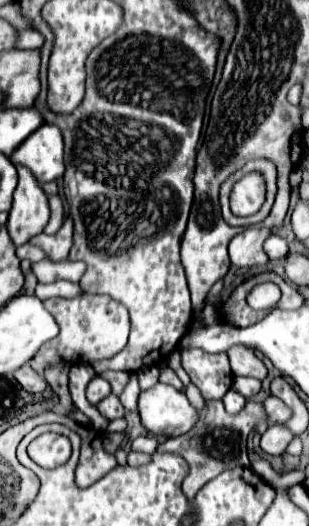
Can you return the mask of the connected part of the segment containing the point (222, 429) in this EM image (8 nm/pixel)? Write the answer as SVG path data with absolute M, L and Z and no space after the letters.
M205 401L205 407L201 409L201 417L199 423L185 435L179 437L171 437L165 443L161 443L157 447L157 451L169 451L169 453L177 453L181 457L185 457L185 461L189 463L191 471L187 475L187 479L183 481L183 493L189 501L193 500L197 491L211 481L213 477L217 477L219 473L233 469L237 465L241 467L249 467L249 459L247 459L247 437L249 433L257 427L257 423L261 423L263 419L263 407L261 403L247 403L239 413L231 415L225 411L223 401Z

